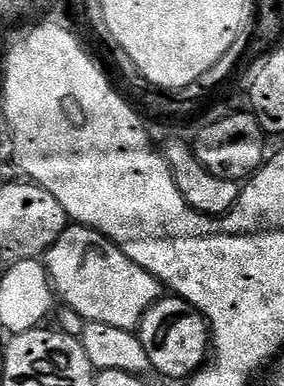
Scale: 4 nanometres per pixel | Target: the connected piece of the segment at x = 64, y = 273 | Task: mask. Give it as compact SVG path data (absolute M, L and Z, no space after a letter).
M67 224L66 229L56 239L56 243L44 254L44 264L50 284L56 290L67 310L78 313L83 321L95 321L96 323L108 323L108 327L120 327L121 329L137 330L142 317L163 296L164 286L161 281L155 279L140 263L132 263L124 251L115 241L109 241L104 234L95 229L89 229L86 225Z

